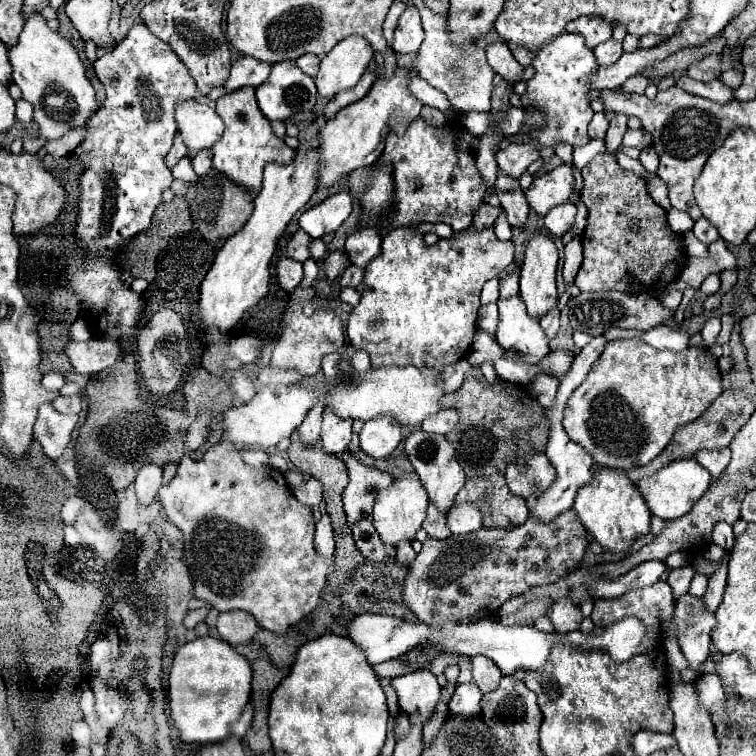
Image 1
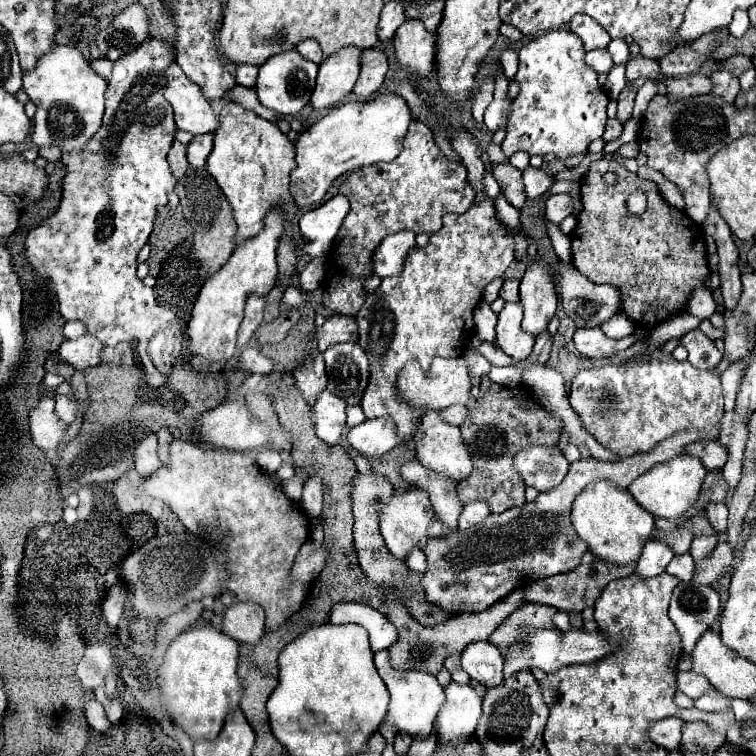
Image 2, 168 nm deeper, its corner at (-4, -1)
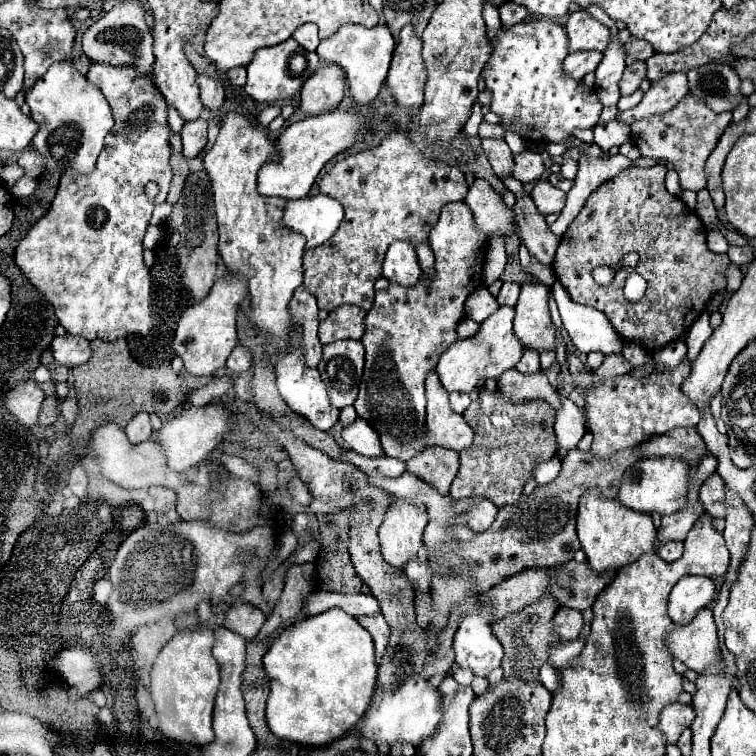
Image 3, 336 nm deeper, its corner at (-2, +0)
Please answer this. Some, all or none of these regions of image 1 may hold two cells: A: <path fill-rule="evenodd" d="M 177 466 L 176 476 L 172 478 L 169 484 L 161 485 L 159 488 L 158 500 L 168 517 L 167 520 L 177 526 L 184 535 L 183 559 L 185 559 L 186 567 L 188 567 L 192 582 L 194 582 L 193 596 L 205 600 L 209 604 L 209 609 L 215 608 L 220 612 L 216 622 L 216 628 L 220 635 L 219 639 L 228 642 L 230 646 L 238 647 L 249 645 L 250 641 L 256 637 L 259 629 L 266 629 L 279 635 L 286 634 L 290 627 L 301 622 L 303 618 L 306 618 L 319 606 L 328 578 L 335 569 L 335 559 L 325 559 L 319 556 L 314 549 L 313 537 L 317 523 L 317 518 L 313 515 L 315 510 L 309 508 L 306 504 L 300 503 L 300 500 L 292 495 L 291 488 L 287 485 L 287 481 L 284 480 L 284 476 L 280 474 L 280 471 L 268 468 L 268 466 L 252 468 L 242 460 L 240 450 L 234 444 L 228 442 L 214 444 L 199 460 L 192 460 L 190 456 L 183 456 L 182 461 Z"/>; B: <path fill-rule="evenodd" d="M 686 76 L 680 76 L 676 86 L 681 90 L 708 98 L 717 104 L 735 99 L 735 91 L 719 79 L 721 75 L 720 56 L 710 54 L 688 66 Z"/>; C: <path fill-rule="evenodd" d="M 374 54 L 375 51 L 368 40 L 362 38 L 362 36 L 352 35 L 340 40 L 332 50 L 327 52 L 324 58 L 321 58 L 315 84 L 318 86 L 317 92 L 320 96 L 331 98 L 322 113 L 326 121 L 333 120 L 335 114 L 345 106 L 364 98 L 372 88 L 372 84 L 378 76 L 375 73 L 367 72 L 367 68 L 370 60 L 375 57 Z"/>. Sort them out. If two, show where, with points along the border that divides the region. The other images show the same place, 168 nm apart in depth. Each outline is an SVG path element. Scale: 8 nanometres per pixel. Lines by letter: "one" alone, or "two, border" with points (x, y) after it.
A: two, border (220, 612), (229, 609), (247, 611), (259, 628)
B: two, border (687, 75), (700, 81), (718, 79)
C: two, border (366, 70), (354, 85), (343, 89), (331, 98)

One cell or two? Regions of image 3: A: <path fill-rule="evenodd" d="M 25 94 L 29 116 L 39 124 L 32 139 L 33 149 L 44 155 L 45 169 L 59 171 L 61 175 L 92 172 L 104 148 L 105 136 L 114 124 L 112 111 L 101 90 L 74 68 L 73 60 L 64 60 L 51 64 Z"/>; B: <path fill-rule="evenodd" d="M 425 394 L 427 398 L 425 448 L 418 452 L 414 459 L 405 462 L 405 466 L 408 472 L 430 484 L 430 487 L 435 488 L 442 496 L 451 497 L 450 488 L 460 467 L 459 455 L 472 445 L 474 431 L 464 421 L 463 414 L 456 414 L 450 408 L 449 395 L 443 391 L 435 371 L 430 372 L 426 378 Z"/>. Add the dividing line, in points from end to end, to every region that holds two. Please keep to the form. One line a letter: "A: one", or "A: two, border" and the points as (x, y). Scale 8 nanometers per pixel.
A: one
B: two, border (425, 447), (447, 447), (458, 455)

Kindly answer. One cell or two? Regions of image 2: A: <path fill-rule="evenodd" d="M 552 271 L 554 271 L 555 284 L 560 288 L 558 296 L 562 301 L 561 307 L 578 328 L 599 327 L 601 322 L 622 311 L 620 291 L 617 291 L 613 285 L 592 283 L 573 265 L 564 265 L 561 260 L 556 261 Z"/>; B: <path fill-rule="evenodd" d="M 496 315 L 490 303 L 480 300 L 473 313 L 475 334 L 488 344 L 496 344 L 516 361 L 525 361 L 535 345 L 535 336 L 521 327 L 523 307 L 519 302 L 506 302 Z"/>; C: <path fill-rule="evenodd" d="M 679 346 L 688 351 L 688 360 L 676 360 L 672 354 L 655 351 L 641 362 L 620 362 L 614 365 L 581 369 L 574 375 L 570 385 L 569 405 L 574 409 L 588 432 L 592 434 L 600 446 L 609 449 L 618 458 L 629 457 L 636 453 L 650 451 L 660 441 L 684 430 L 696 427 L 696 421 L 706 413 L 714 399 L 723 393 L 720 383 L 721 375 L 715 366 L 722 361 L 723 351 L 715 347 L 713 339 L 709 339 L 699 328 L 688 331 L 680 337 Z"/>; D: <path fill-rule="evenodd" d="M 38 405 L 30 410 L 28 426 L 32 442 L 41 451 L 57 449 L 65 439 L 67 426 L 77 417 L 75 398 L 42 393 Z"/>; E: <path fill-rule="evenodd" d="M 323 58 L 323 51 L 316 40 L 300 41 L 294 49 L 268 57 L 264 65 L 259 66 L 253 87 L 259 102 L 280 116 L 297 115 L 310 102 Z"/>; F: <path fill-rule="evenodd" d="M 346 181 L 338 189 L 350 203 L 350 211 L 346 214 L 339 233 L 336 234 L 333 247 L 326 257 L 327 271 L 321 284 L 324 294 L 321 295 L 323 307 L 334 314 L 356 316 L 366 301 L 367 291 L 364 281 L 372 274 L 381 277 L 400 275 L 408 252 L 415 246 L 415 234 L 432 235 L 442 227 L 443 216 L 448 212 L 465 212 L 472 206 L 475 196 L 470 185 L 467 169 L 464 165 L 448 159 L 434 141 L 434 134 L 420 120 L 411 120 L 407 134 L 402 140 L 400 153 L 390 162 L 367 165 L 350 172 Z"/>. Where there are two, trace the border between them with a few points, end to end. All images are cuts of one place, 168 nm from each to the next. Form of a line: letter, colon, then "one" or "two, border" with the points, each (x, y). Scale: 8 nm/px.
A: one
B: two, border (497, 315), (494, 327), (495, 343)
C: two, border (689, 360), (697, 368), (714, 368)
D: two, border (54, 395), (53, 410), (67, 425)
E: two, border (295, 48), (302, 56), (318, 64)
F: two, border (414, 234), (409, 229), (390, 233), (372, 253), (373, 273)

